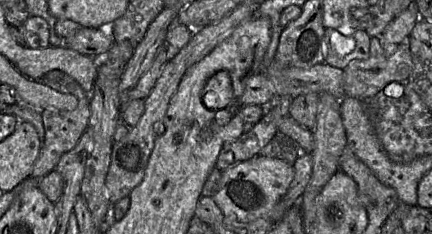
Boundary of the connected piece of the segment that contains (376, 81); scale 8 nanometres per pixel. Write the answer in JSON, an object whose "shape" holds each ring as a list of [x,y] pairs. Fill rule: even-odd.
{"shape":[[[372,37],[370,41],[369,58],[351,62],[344,69],[344,92],[346,97],[365,101],[391,82],[407,83],[413,71],[413,60],[408,43],[399,45],[397,50],[387,56],[381,43],[380,37]]]}

